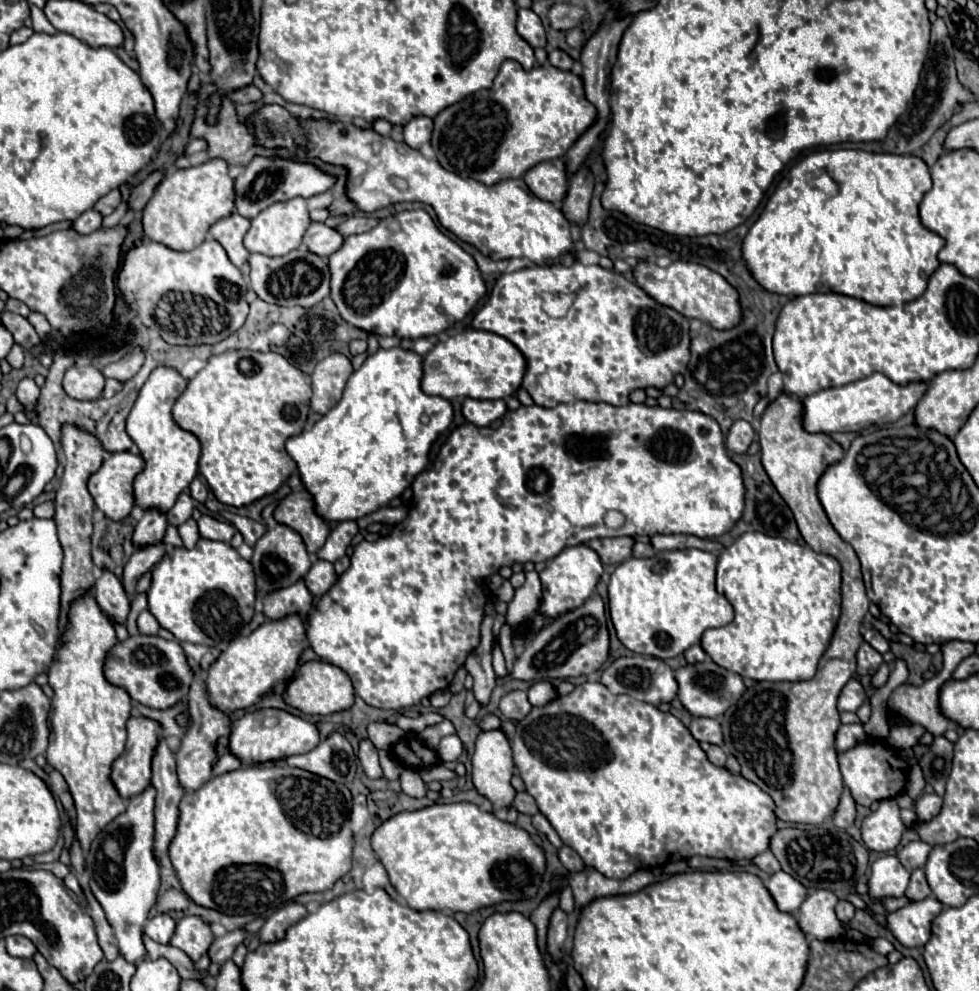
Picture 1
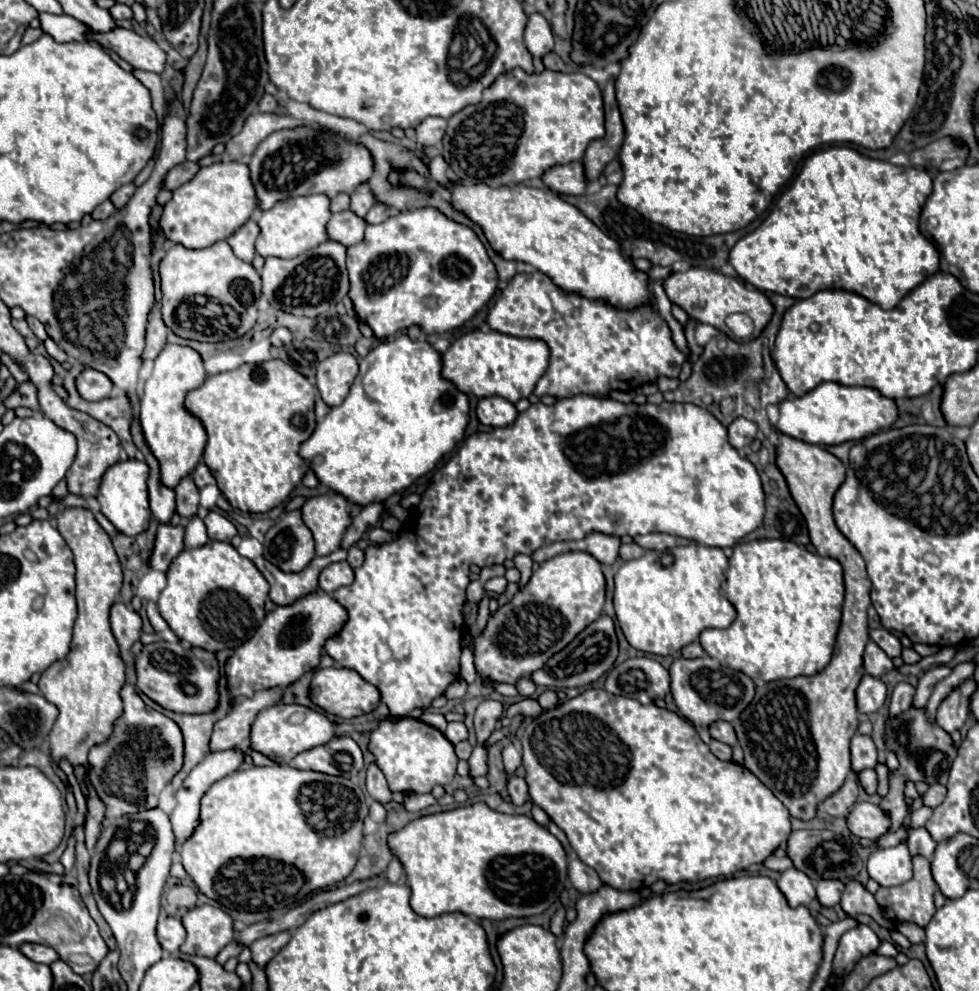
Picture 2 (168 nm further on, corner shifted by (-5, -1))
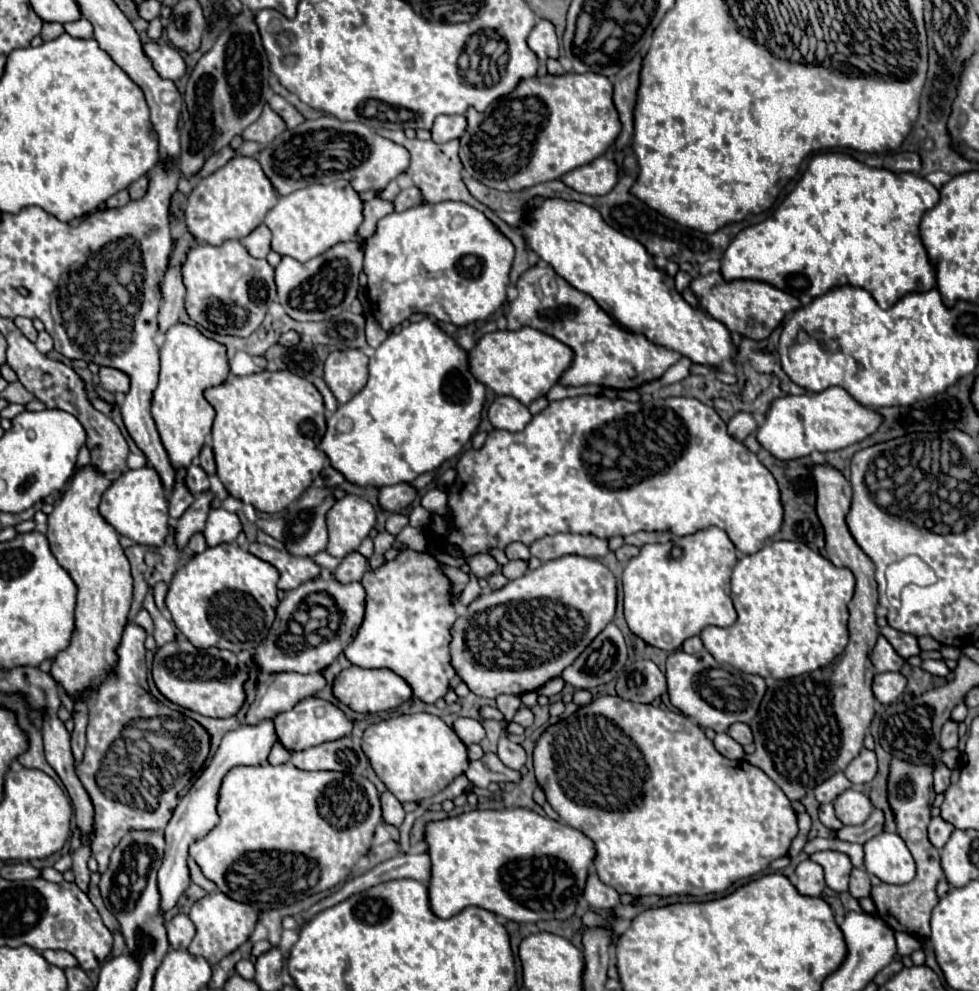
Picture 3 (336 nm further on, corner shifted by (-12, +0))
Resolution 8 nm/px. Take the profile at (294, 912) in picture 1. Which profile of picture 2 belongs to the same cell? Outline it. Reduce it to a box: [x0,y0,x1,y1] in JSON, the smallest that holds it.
[252,931,292,967]

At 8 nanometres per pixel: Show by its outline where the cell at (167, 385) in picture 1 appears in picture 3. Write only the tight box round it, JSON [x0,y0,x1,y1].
[151,322,229,468]

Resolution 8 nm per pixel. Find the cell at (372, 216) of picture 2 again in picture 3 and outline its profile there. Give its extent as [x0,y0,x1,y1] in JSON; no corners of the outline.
[393,186,423,212]

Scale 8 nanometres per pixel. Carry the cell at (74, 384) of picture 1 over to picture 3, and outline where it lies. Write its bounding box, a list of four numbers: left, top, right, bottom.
[99,368,129,392]

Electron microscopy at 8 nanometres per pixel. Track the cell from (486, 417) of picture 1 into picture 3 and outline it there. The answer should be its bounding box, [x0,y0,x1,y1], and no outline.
[489,396,531,432]

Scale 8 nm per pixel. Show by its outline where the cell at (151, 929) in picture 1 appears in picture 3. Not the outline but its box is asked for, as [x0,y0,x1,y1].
[167,914,195,950]

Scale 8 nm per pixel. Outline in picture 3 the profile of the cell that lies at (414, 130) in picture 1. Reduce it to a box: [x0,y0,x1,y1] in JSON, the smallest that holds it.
[431,116,467,144]

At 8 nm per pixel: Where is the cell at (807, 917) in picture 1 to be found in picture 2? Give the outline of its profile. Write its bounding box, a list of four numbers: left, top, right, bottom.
[816,879,844,909]

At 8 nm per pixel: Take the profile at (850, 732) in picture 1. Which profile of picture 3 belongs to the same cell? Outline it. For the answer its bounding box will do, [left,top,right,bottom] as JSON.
[843,748,877,786]

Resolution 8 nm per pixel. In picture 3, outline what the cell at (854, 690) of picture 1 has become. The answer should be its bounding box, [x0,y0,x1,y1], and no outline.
[873,672,907,704]

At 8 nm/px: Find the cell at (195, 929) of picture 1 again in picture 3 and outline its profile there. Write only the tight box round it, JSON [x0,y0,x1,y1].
[189,892,259,964]

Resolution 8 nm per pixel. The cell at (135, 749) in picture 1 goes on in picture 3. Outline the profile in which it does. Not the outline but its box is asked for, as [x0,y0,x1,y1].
[75,624,209,874]

